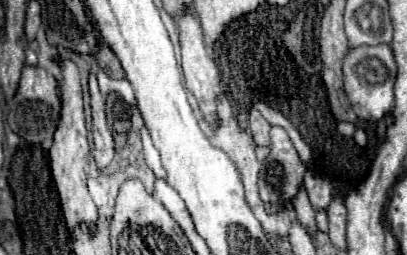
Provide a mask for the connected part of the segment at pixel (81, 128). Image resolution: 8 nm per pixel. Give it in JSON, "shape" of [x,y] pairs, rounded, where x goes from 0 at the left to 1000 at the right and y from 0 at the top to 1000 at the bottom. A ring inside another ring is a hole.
{"shape":[[[162,235],[147,251],[152,267],[152,455],[143,510],[133,525],[133,565],[123,580],[123,667],[128,698],[147,769],[147,808],[157,831],[162,886],[172,918],[182,918],[187,886],[211,886],[221,918],[231,918],[236,863],[241,863],[241,824],[231,792],[221,784],[216,737],[211,737],[211,612],[221,596],[216,573],[216,518],[206,486],[206,431],[201,431],[201,345],[197,345],[197,290],[182,243]]]}

